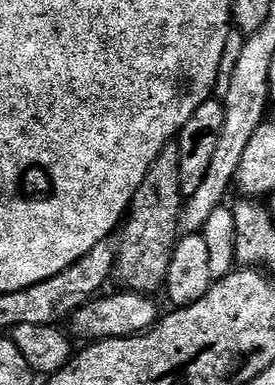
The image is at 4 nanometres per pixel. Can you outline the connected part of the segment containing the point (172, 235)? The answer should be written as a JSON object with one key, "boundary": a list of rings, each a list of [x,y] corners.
{"boundary":[[[173,142],[165,146],[162,154],[158,154],[146,178],[142,178],[142,186],[138,186],[118,232],[114,276],[124,283],[121,285],[127,291],[156,294],[165,287],[172,249],[178,239],[180,210],[185,199],[182,174],[178,170],[178,146]]]}

